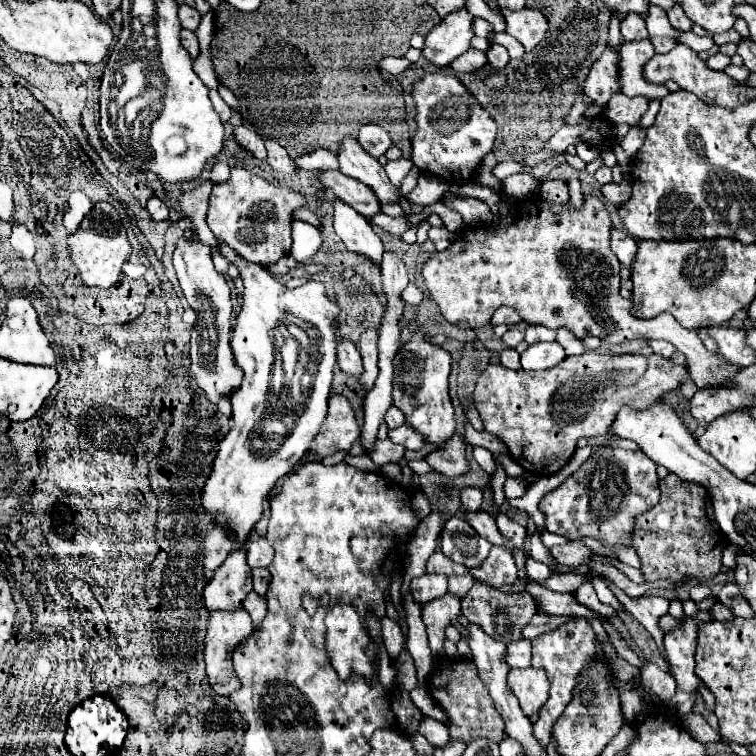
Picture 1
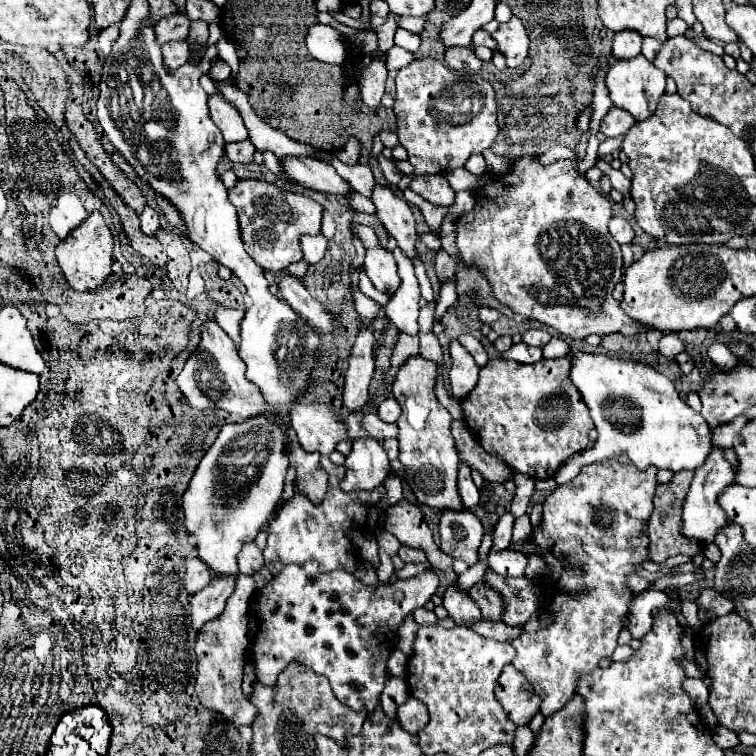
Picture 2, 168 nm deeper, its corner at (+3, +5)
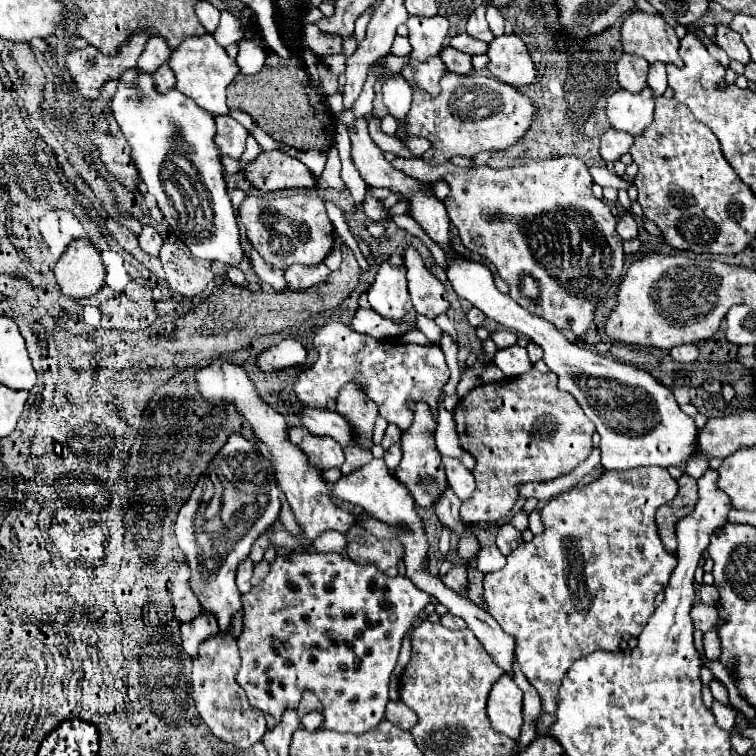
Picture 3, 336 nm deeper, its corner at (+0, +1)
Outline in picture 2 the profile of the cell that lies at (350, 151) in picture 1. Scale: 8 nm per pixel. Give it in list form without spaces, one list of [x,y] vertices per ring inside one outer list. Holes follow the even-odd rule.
[[[376,184],[372,190],[372,202],[376,206],[378,220],[384,224],[384,228],[398,240],[398,246],[408,258],[416,256],[416,240],[418,234],[414,230],[414,216],[406,200],[402,200],[396,192],[392,192],[388,186]]]

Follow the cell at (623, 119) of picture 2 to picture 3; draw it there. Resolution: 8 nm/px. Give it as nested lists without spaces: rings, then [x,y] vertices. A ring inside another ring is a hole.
[[[611,128],[601,138],[599,154],[605,162],[617,162],[623,154],[629,152],[631,146],[633,146],[633,138],[627,132],[619,132]]]

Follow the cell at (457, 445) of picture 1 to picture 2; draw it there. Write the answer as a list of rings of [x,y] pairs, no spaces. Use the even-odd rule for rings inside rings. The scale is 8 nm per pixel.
[[[454,420],[454,440],[460,460],[472,470],[478,470],[486,480],[502,484],[510,478],[508,466],[480,446],[474,432],[468,428],[464,420]]]

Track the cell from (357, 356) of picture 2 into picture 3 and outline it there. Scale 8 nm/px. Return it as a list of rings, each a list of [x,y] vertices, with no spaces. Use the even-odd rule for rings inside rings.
[[[349,382],[335,404],[335,410],[347,418],[349,426],[353,426],[353,442],[355,446],[363,450],[373,448],[373,424],[377,418],[377,406],[363,394],[363,390],[357,386],[357,382]]]

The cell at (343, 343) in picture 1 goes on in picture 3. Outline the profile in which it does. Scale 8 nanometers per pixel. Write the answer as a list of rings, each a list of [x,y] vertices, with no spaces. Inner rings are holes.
[[[251,246],[251,268],[253,268],[253,272],[259,276],[259,280],[261,280],[263,284],[271,286],[273,290],[287,290],[283,270],[271,268],[271,266],[257,254],[257,250],[253,250],[253,246]]]

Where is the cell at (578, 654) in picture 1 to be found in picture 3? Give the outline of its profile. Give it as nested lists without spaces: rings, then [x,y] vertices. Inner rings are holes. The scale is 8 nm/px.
[[[649,466],[649,468],[633,468],[633,470],[625,470],[625,472],[605,472],[603,476],[595,478],[587,486],[577,486],[577,488],[571,488],[569,492],[565,492],[565,494],[559,494],[559,496],[551,498],[545,504],[545,508],[541,510],[543,524],[545,524],[543,534],[537,534],[531,542],[519,544],[517,550],[513,550],[507,556],[507,564],[501,570],[485,574],[485,578],[483,578],[483,604],[485,604],[485,610],[497,620],[497,624],[507,634],[515,636],[515,644],[517,644],[515,646],[515,656],[517,656],[517,662],[521,666],[521,672],[529,680],[529,684],[539,692],[545,712],[555,714],[557,700],[559,700],[557,696],[559,696],[561,680],[563,680],[563,676],[567,674],[567,670],[571,668],[571,664],[575,660],[579,660],[579,658],[583,658],[583,656],[587,656],[591,652],[597,652],[597,650],[617,652],[625,634],[639,636],[641,630],[645,628],[645,622],[649,620],[649,616],[655,610],[655,596],[661,590],[665,590],[665,586],[669,582],[669,576],[673,574],[673,570],[677,566],[677,556],[669,554],[663,548],[663,542],[661,542],[661,538],[657,534],[657,526],[655,526],[655,512],[657,512],[657,508],[667,504],[667,502],[671,502],[675,496],[677,496],[677,482],[669,476],[669,472],[665,468]]]

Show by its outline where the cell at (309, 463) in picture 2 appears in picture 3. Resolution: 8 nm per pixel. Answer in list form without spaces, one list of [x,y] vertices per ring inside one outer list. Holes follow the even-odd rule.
[[[215,360],[207,368],[199,370],[195,378],[199,382],[199,392],[201,392],[203,398],[207,398],[207,400],[217,400],[217,398],[231,400],[235,404],[237,412],[251,422],[255,436],[261,440],[261,444],[265,444],[269,448],[269,452],[273,456],[273,466],[275,466],[275,472],[277,472],[275,474],[277,484],[283,490],[283,494],[285,494],[285,498],[287,498],[303,534],[299,538],[291,536],[285,530],[285,526],[277,520],[275,526],[273,526],[273,532],[269,532],[269,544],[271,546],[283,548],[287,554],[293,554],[293,552],[297,552],[297,548],[303,548],[303,546],[311,544],[315,538],[319,538],[327,530],[347,532],[355,524],[353,514],[349,514],[345,510],[339,510],[337,504],[333,504],[333,500],[329,500],[329,486],[323,480],[321,472],[317,468],[313,468],[309,464],[309,460],[305,458],[305,454],[289,442],[283,414],[275,412],[271,406],[267,406],[259,398],[259,394],[253,388],[253,382],[247,378],[247,372],[241,366],[231,364],[227,360]]]

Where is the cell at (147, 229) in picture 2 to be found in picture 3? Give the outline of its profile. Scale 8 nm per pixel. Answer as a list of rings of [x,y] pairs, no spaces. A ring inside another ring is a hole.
[[[143,226],[143,232],[139,234],[139,246],[141,246],[141,250],[147,252],[149,256],[157,256],[161,244],[163,244],[163,238],[151,226]]]

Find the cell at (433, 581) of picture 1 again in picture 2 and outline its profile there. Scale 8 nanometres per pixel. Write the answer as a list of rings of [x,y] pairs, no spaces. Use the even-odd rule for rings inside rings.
[[[316,562],[304,566],[288,564],[276,578],[272,578],[262,590],[256,592],[250,608],[250,656],[256,662],[256,678],[260,684],[274,686],[276,676],[288,666],[290,660],[310,666],[316,674],[330,680],[336,698],[352,710],[366,710],[368,714],[380,700],[380,692],[388,680],[386,660],[394,648],[394,636],[402,620],[416,608],[422,608],[438,590],[440,580],[434,570],[426,570],[394,584],[378,584],[378,588],[364,586],[346,570],[334,570],[330,574],[318,572]]]

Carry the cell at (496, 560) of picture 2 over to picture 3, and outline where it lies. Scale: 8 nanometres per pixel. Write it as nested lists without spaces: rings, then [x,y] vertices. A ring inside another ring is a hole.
[[[497,546],[481,548],[481,554],[477,554],[477,570],[487,574],[501,570],[501,566],[503,566],[503,554],[497,550]]]

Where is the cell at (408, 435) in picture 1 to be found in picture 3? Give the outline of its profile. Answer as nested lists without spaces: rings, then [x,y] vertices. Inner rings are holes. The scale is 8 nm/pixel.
[[[303,408],[301,410],[301,426],[307,428],[311,434],[317,436],[331,436],[343,448],[353,444],[351,426],[347,420],[333,412],[333,410],[319,410],[319,408]]]

